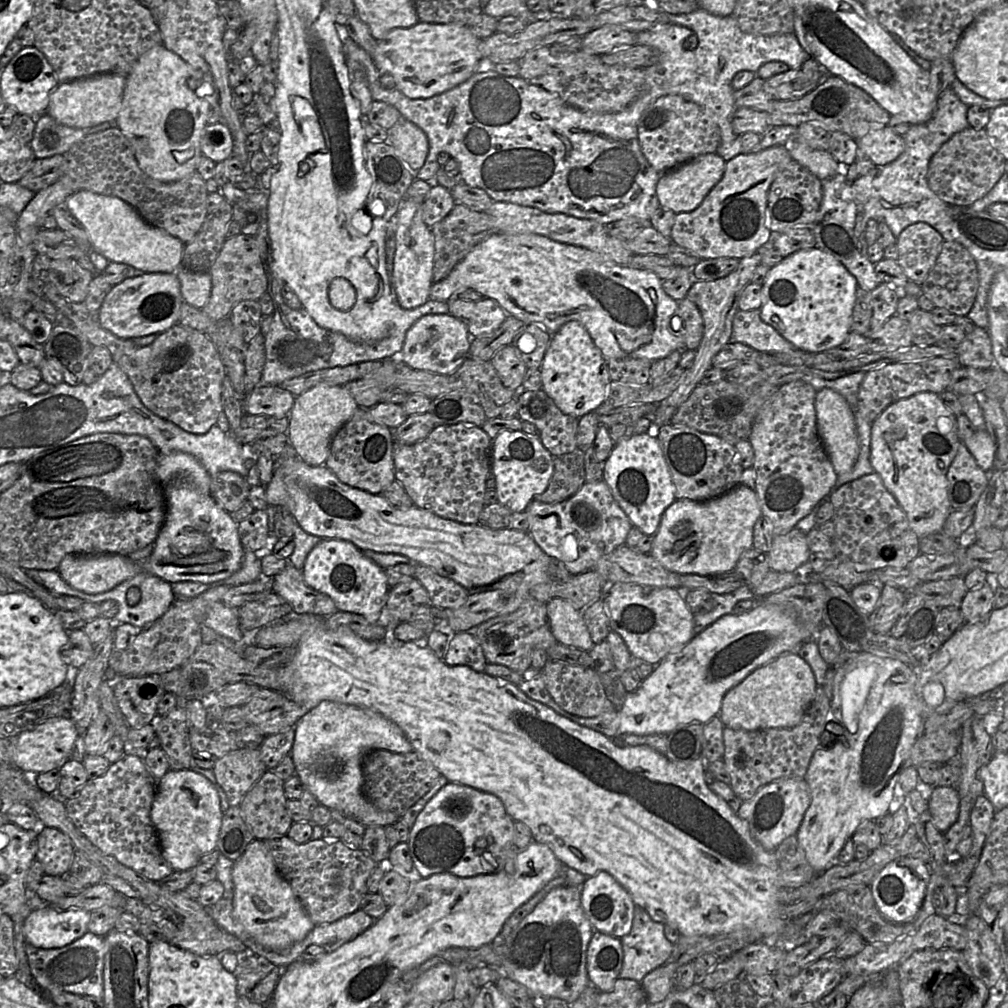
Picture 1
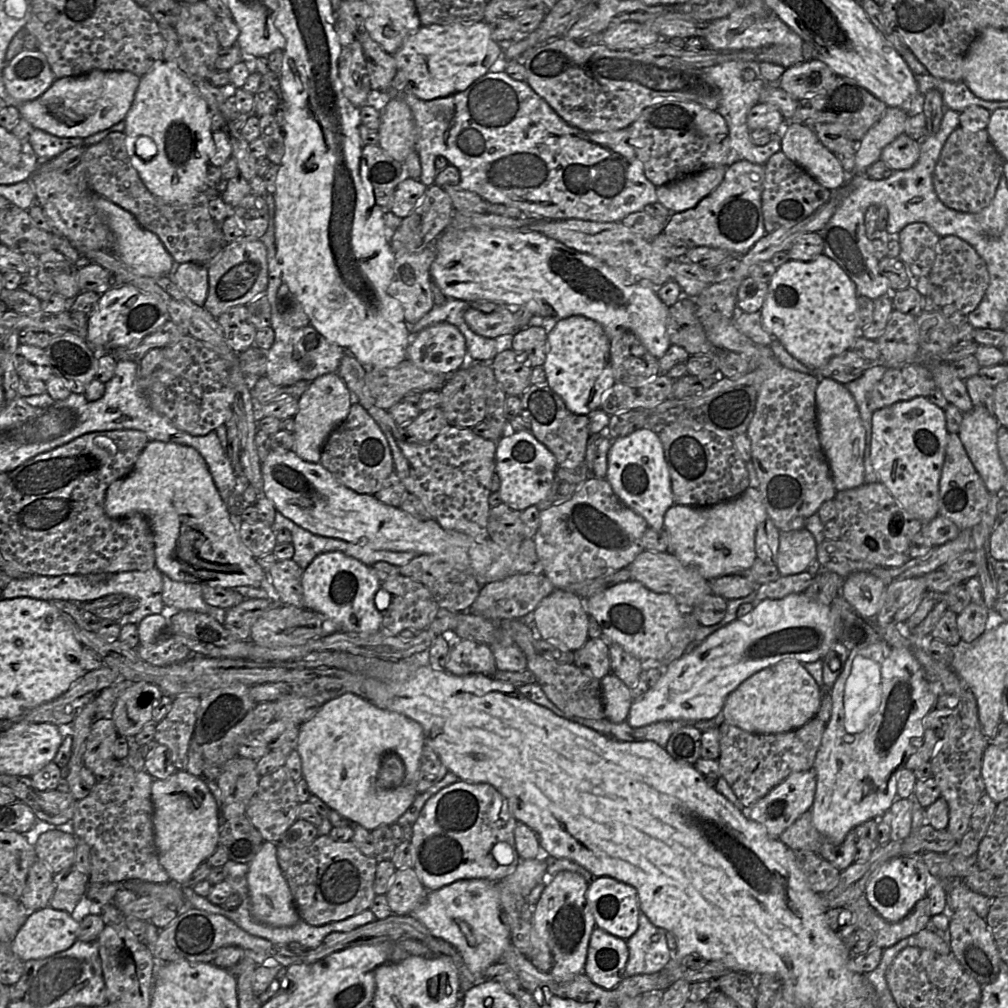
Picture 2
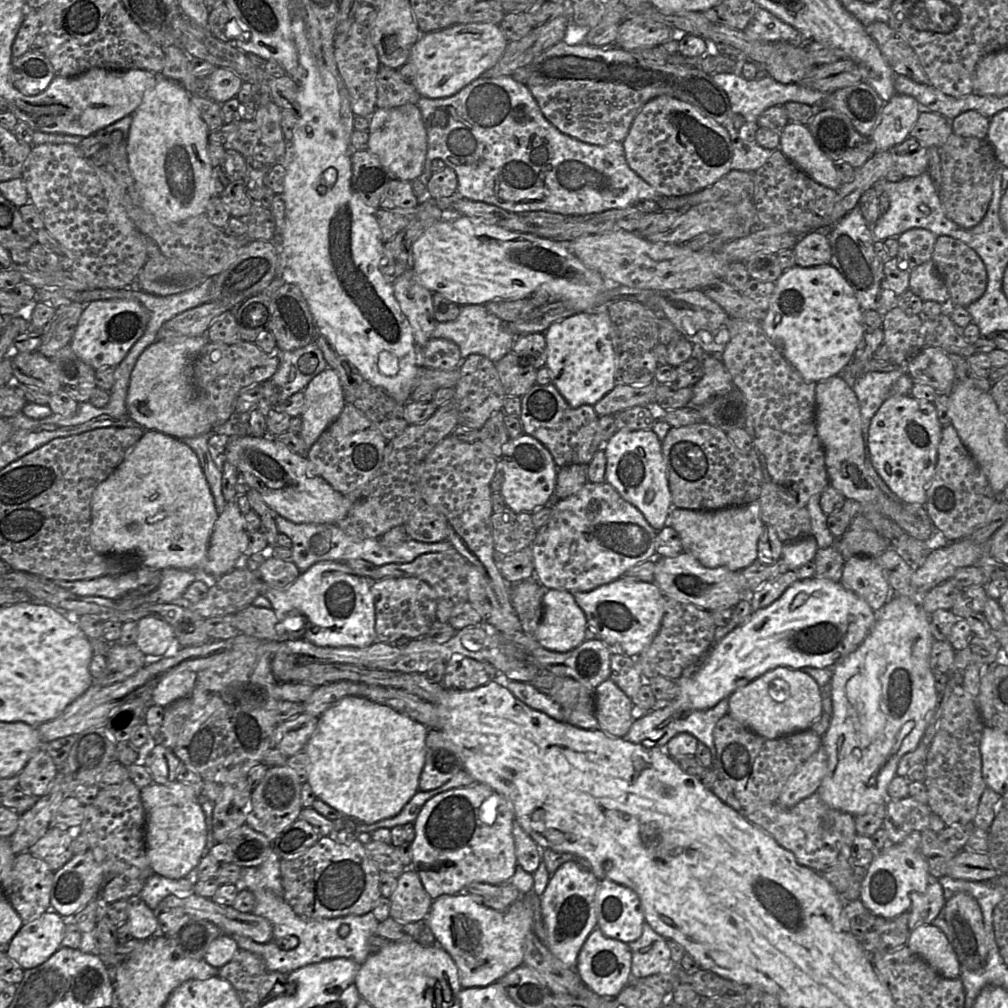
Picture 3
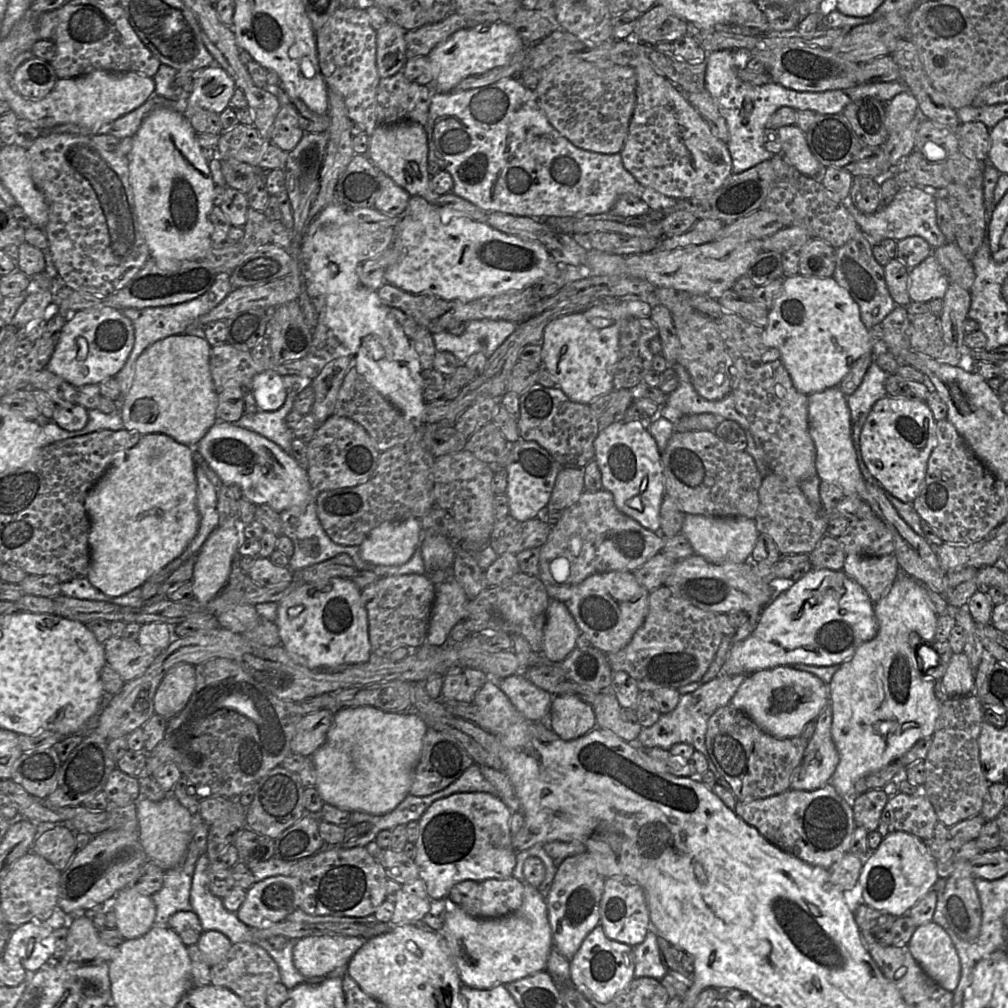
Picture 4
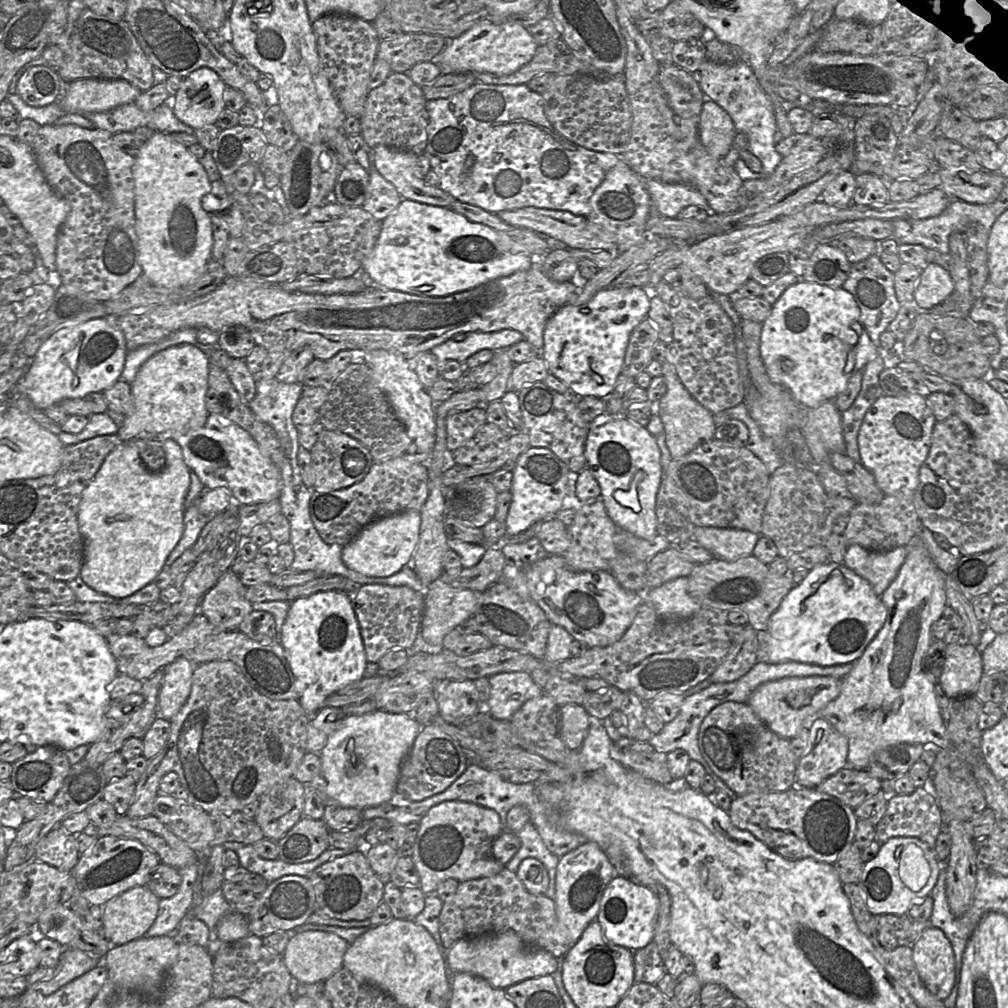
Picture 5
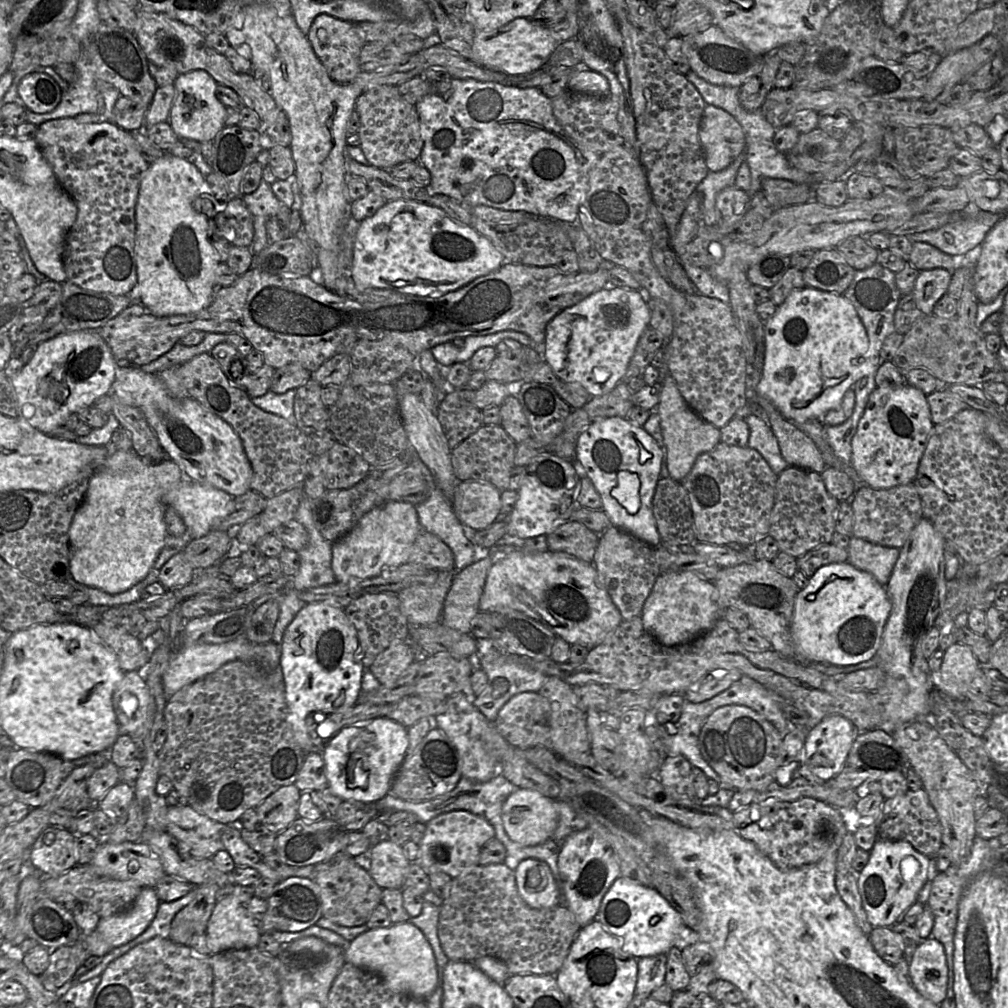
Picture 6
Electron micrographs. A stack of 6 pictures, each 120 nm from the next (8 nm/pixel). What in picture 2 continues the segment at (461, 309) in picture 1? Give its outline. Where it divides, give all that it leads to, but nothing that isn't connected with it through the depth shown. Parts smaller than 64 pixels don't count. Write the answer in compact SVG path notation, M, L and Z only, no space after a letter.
M499 305L494 312L487 314L470 307L464 313L464 320L474 333L497 340L510 338L519 329L522 329L519 328L513 308L504 305Z

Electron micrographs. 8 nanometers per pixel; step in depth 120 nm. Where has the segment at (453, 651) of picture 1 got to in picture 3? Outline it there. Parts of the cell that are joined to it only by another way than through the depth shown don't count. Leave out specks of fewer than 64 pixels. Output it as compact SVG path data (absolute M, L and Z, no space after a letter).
M463 658L446 664L442 686L445 689L473 690L493 681L498 674L488 662Z

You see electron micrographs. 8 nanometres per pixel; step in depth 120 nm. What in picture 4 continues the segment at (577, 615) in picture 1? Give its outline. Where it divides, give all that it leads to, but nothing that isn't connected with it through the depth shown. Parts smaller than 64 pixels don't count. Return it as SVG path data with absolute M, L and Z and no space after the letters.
M550 599L544 628L542 655L548 663L563 661L575 648L581 631L560 601Z

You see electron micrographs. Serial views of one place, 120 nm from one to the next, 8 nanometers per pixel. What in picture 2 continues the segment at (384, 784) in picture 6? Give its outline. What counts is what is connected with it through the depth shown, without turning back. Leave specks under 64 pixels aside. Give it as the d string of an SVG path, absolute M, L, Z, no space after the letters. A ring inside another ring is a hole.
M345 693L323 704L314 717L300 725L296 750L301 758L302 776L311 794L321 799L330 809L348 818L353 824L372 831L380 826L396 824L414 802L418 795L416 785L424 745L425 734L418 722L397 712L380 709L355 694ZM386 753L397 754L405 766L402 784L390 790L382 789L377 784L381 759Z

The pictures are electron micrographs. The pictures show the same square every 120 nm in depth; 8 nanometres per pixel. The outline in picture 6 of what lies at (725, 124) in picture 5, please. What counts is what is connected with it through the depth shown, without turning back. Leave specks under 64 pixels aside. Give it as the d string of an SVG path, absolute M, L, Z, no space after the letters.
M713 105L704 108L699 140L709 171L718 172L729 166L746 148L741 125L725 110Z

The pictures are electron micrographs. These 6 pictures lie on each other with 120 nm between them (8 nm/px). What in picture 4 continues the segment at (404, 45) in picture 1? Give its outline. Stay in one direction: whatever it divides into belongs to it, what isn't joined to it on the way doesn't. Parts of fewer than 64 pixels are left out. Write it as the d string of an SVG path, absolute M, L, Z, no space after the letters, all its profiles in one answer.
M480 23L459 29L427 55L434 74L431 88L435 93L450 93L464 78L508 64L525 46L516 30L507 23Z

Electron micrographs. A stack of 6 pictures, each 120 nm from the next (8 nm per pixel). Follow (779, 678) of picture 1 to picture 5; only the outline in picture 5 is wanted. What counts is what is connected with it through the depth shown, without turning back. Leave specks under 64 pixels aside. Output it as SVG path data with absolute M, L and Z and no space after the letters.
M831 676L791 677L769 681L758 686L747 704L762 722L775 734L792 739L810 718L838 697L841 679Z

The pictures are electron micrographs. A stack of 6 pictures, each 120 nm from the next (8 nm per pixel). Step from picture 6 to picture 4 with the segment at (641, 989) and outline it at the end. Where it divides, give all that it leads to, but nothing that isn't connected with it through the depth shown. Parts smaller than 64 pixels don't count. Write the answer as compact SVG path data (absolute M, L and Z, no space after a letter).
M650 927L645 940L634 948L634 977L651 977L661 980L667 969L663 965L658 945L658 936Z

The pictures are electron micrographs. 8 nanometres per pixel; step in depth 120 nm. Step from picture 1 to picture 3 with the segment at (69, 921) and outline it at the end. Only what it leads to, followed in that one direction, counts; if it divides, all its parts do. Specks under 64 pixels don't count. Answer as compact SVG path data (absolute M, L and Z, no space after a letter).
M48 910L38 918L25 922L3 948L23 970L37 967L62 947L65 927L63 917Z

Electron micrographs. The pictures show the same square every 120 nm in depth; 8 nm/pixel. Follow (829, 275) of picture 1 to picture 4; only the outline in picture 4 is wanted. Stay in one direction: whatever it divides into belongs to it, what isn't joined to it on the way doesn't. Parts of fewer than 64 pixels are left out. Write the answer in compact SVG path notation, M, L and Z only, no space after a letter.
M797 274L784 277L781 291L769 310L768 322L764 327L763 344L768 348L776 348L781 360L788 371L797 391L810 395L825 389L839 386L852 365L864 354L872 353L877 356L888 352L883 341L872 341L868 329L860 318L859 306L833 277L819 278Z

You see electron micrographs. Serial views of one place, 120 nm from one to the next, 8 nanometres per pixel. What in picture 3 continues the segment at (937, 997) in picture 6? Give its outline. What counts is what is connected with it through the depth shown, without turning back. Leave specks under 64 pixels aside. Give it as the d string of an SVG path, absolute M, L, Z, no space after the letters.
M933 924L913 928L907 946L930 964L941 976L960 978L961 965L951 942L941 929Z

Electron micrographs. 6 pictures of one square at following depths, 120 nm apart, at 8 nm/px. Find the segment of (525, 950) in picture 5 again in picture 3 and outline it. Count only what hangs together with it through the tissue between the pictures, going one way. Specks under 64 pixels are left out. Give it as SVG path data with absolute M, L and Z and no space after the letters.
M464 892L455 895L441 895L433 900L428 922L438 945L443 948L455 962L461 987L486 987L500 979L512 969L523 964L523 942L526 934L532 930L533 911L522 895L505 911L496 911L484 906L481 901Z

